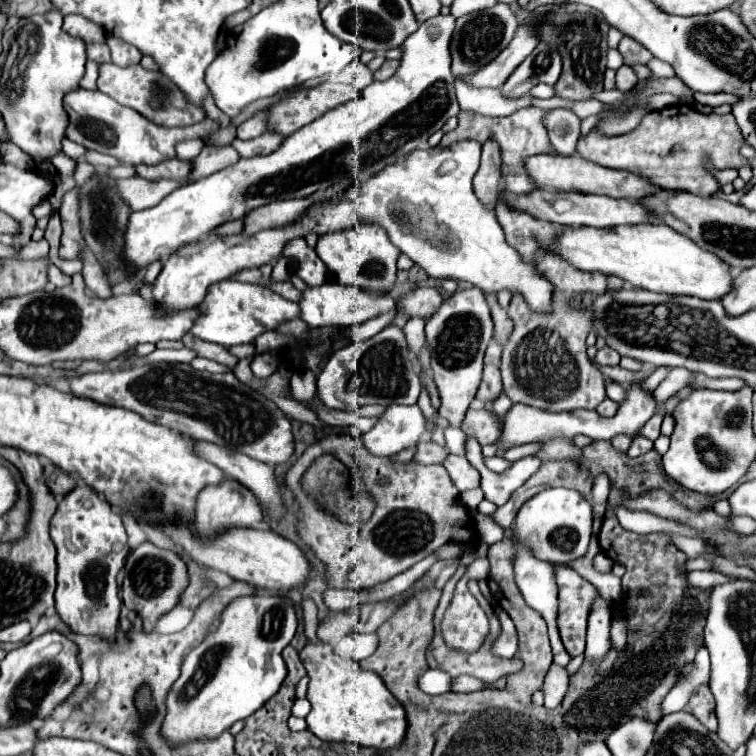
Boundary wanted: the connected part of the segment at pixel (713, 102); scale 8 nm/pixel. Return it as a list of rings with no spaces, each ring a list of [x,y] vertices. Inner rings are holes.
[[[694,92],[694,100],[698,104],[706,104],[706,106],[720,106],[720,104],[734,104],[738,98],[736,96],[730,96],[730,94],[700,94],[700,92]]]

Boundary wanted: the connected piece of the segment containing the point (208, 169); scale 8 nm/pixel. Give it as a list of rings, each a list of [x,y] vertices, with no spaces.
[[[204,146],[202,152],[192,160],[192,170],[190,170],[190,176],[184,180],[186,184],[192,184],[192,182],[198,182],[200,178],[206,178],[210,176],[212,172],[218,172],[234,162],[238,162],[240,156],[238,152],[232,148],[232,146]]]

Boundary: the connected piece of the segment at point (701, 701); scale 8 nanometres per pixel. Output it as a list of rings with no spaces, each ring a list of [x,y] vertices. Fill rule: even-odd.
[[[706,684],[690,696],[690,700],[686,704],[686,712],[694,714],[702,724],[706,724],[706,728],[710,732],[718,730],[718,718],[716,718],[716,712],[714,712],[714,696],[712,696],[712,692]]]

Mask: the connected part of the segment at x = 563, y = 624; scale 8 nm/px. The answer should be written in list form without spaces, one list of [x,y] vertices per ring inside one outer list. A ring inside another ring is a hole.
[[[558,566],[556,584],[560,590],[558,628],[566,652],[574,658],[584,652],[590,606],[596,598],[600,598],[600,592],[594,584],[590,584],[588,580],[584,580],[580,574],[576,574],[566,566]]]

